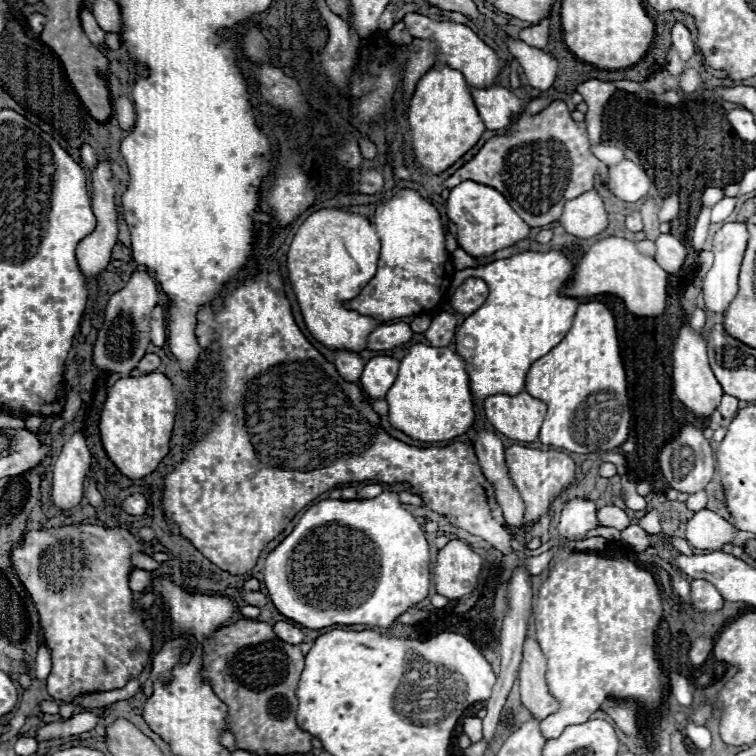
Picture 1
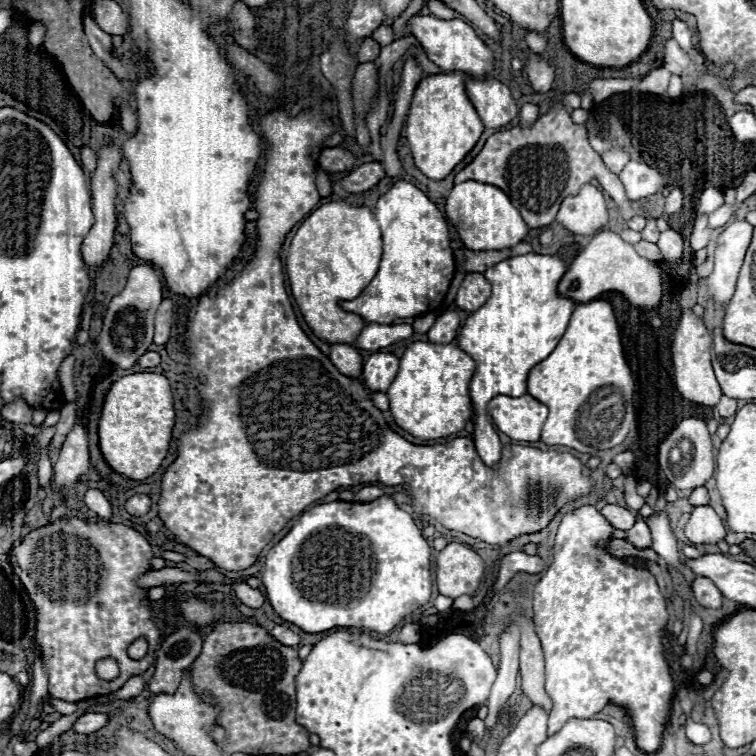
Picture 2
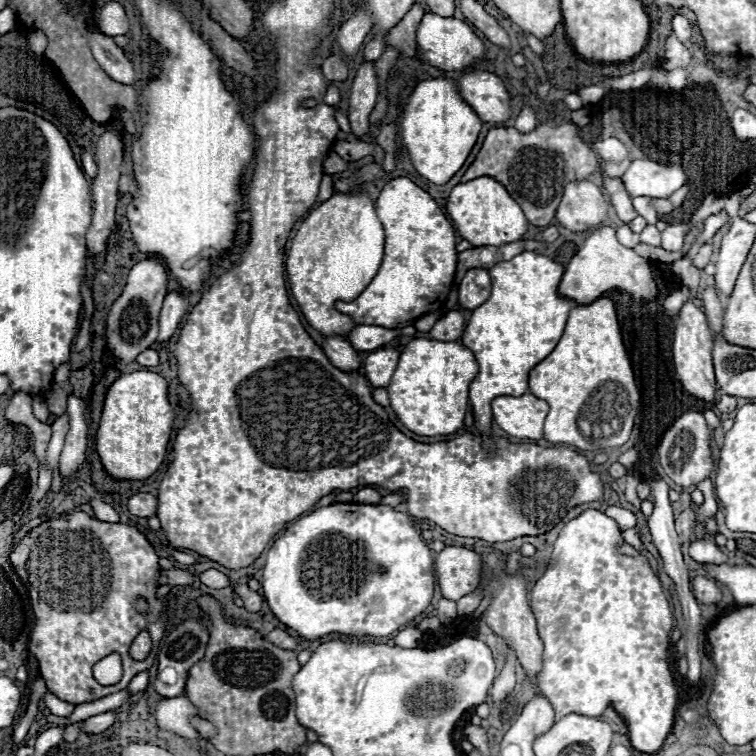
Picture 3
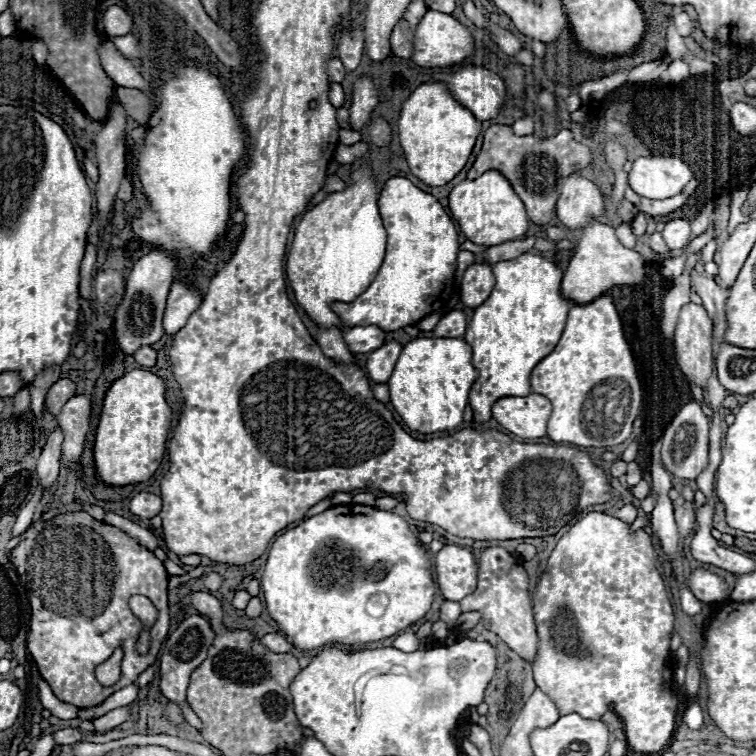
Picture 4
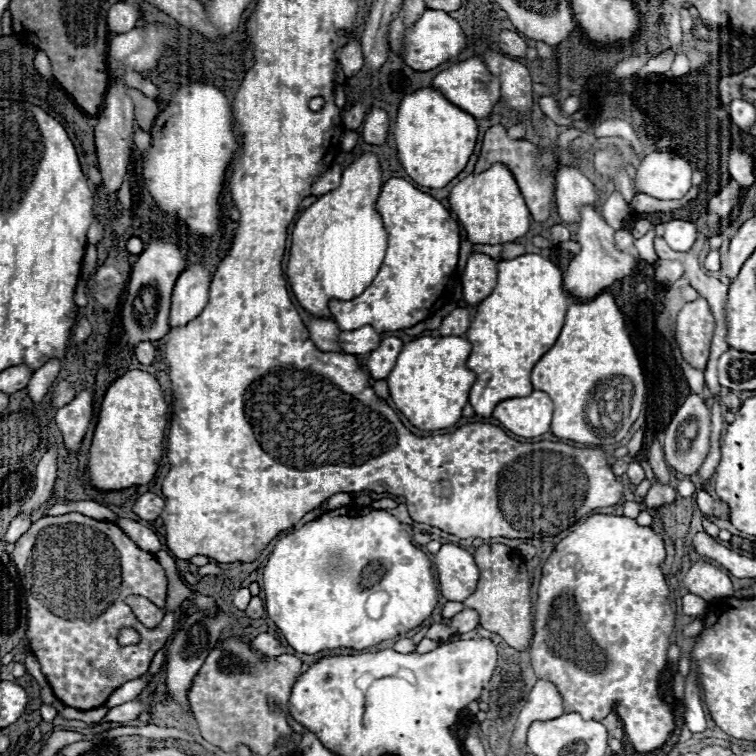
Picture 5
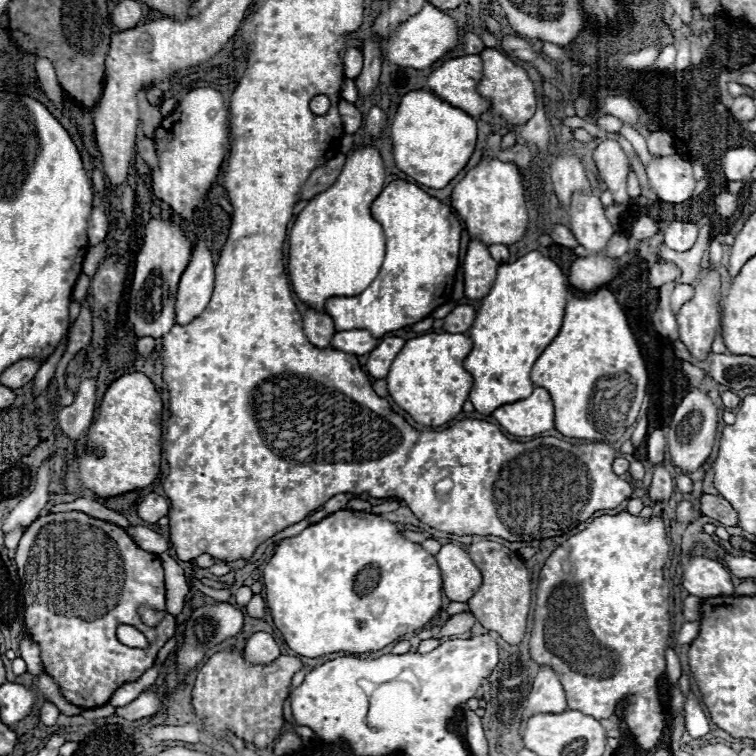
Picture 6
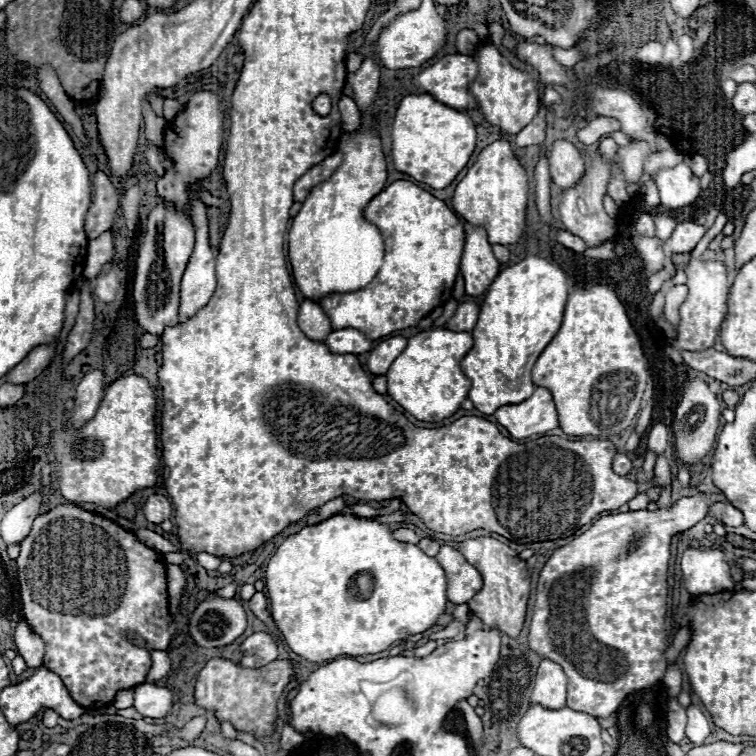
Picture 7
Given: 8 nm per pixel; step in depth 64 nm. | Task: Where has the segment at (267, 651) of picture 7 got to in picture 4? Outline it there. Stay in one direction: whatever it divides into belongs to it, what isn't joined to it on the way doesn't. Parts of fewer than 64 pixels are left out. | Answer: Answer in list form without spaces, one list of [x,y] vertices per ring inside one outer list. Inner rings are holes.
[[[266,634],[266,636],[262,636],[262,638],[260,638],[260,644],[262,644],[262,646],[266,646],[268,650],[276,652],[276,654],[288,652],[288,650],[292,648],[292,644],[290,644],[284,636],[280,636],[280,634]]]

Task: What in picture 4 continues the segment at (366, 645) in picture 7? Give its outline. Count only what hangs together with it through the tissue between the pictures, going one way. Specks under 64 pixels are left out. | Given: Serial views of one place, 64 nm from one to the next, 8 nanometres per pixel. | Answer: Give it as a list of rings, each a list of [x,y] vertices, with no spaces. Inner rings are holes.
[[[346,504],[346,506],[334,506],[328,508],[322,514],[316,514],[312,518],[306,518],[302,524],[298,524],[296,528],[288,530],[284,536],[276,538],[276,542],[270,548],[268,554],[268,562],[262,574],[262,590],[264,590],[264,600],[266,600],[266,608],[268,614],[272,616],[272,620],[278,622],[278,626],[282,628],[282,632],[286,634],[286,638],[300,650],[316,650],[322,646],[332,646],[332,644],[346,644],[346,646],[356,646],[356,644],[370,644],[370,642],[378,642],[384,638],[390,638],[398,632],[404,632],[404,628],[416,624],[420,618],[426,616],[426,612],[432,606],[434,600],[434,580],[432,580],[432,562],[430,562],[430,554],[426,552],[426,548],[418,542],[416,534],[410,530],[408,522],[404,518],[400,518],[398,514],[386,512],[386,510],[378,510],[374,506],[364,506],[364,504]]]

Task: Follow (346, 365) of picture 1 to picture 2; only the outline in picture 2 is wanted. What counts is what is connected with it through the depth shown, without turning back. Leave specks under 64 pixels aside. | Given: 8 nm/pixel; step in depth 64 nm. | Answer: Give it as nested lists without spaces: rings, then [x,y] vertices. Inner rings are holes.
[[[330,344],[330,360],[344,376],[356,378],[362,372],[362,358],[350,344]]]

